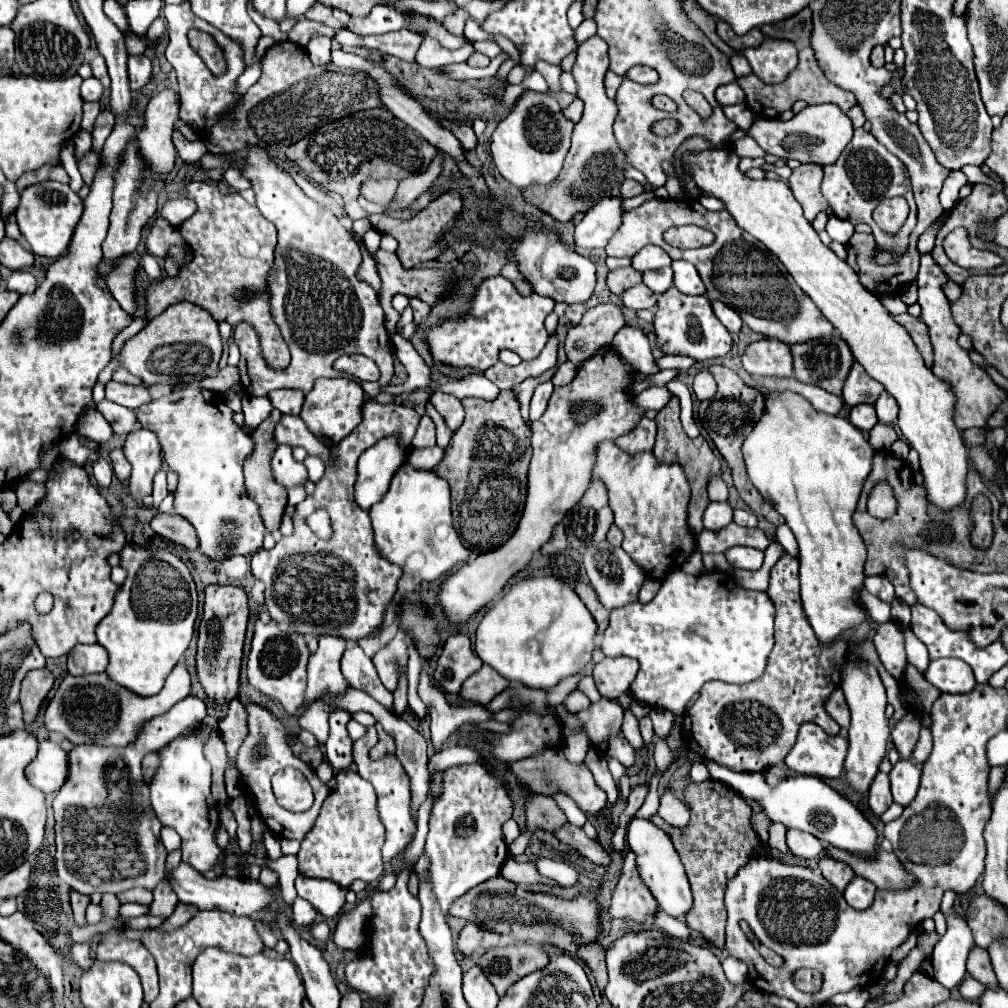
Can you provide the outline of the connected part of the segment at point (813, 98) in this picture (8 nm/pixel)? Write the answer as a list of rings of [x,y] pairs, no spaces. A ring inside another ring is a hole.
[[[805,46],[803,50],[799,50],[799,64],[797,64],[797,68],[795,68],[795,72],[791,72],[791,76],[789,76],[783,84],[763,84],[763,82],[761,82],[759,78],[755,78],[753,74],[749,74],[749,76],[745,76],[745,78],[741,78],[741,80],[737,80],[737,82],[739,82],[739,86],[745,90],[745,96],[747,96],[745,104],[755,112],[755,115],[760,116],[761,114],[763,117],[767,117],[767,114],[772,116],[780,115],[782,112],[785,112],[785,110],[789,110],[795,100],[805,100],[807,104],[835,102],[835,104],[839,104],[845,112],[857,102],[857,98],[855,98],[853,92],[847,92],[847,90],[839,88],[837,84],[831,84],[831,82],[825,78],[823,70],[819,68],[819,64],[817,64],[817,60],[815,60],[815,52],[813,52],[811,46]]]

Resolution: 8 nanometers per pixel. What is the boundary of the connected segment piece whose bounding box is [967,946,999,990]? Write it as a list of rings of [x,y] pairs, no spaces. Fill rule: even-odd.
[[[975,946],[971,950],[971,956],[967,960],[967,972],[987,988],[995,990],[995,986],[999,986],[999,980],[997,980],[995,972],[993,972],[993,964],[989,960],[989,954],[983,948]]]

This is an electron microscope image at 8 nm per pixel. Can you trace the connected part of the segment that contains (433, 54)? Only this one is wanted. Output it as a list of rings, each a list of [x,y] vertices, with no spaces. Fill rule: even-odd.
[[[423,36],[423,42],[421,42],[419,52],[417,52],[417,64],[423,66],[423,68],[433,70],[437,66],[451,64],[451,62],[465,62],[471,52],[473,52],[471,44],[459,48],[459,50],[447,50],[435,38]]]

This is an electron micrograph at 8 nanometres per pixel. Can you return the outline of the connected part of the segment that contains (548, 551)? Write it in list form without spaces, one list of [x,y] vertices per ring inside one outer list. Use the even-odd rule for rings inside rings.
[[[559,524],[551,536],[551,540],[541,548],[541,554],[543,556],[553,556],[553,554],[559,554],[567,548],[567,536],[565,536],[565,530],[563,530],[563,524]]]

